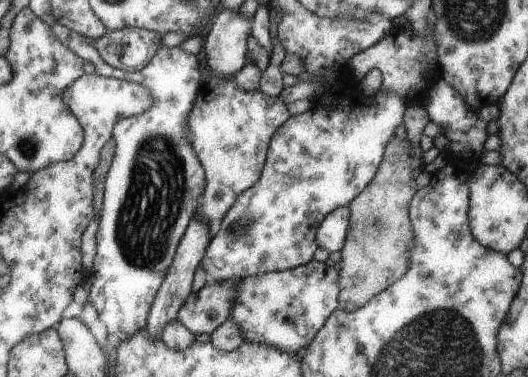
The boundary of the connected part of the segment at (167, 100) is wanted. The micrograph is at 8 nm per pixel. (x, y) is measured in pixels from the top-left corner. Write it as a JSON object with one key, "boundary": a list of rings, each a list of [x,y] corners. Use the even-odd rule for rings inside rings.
{"boundary":[[[56,22],[52,25],[53,31],[63,44],[83,61],[92,62],[96,73],[121,81],[143,84],[151,90],[154,97],[152,106],[146,112],[125,118],[114,125],[112,137],[116,143],[116,156],[105,178],[104,201],[96,233],[97,253],[93,260],[92,272],[89,274],[92,282],[87,288],[90,291],[87,300],[96,308],[99,319],[106,326],[108,336],[114,344],[120,344],[148,327],[149,312],[156,300],[158,289],[165,281],[189,222],[197,214],[197,198],[203,196],[205,190],[205,169],[188,142],[188,118],[196,104],[202,74],[196,55],[184,52],[179,46],[169,48],[164,45],[161,45],[142,70],[130,72],[118,69],[110,66],[101,57],[99,50],[93,44],[88,44],[82,35]]]}

